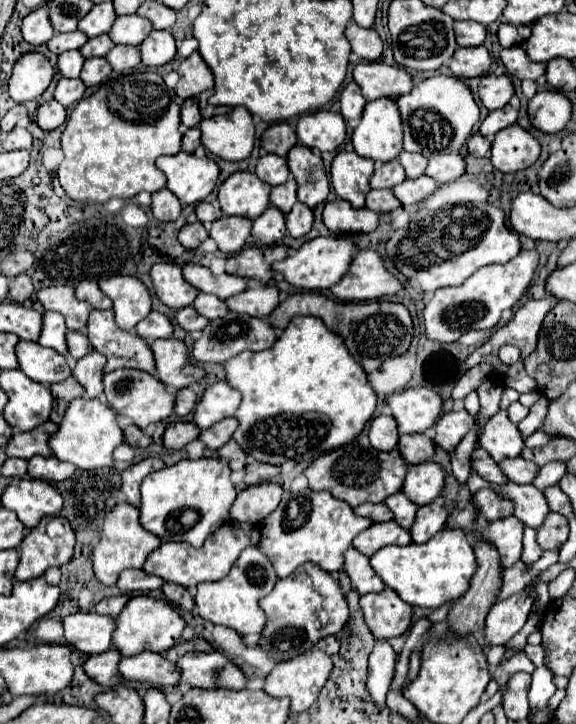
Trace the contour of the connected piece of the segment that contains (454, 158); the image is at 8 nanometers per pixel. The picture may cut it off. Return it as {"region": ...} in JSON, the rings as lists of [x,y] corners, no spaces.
{"region":[[[439,153],[437,157],[429,159],[429,167],[425,169],[425,175],[435,179],[439,185],[451,183],[459,179],[465,173],[465,161],[457,153]]]}

